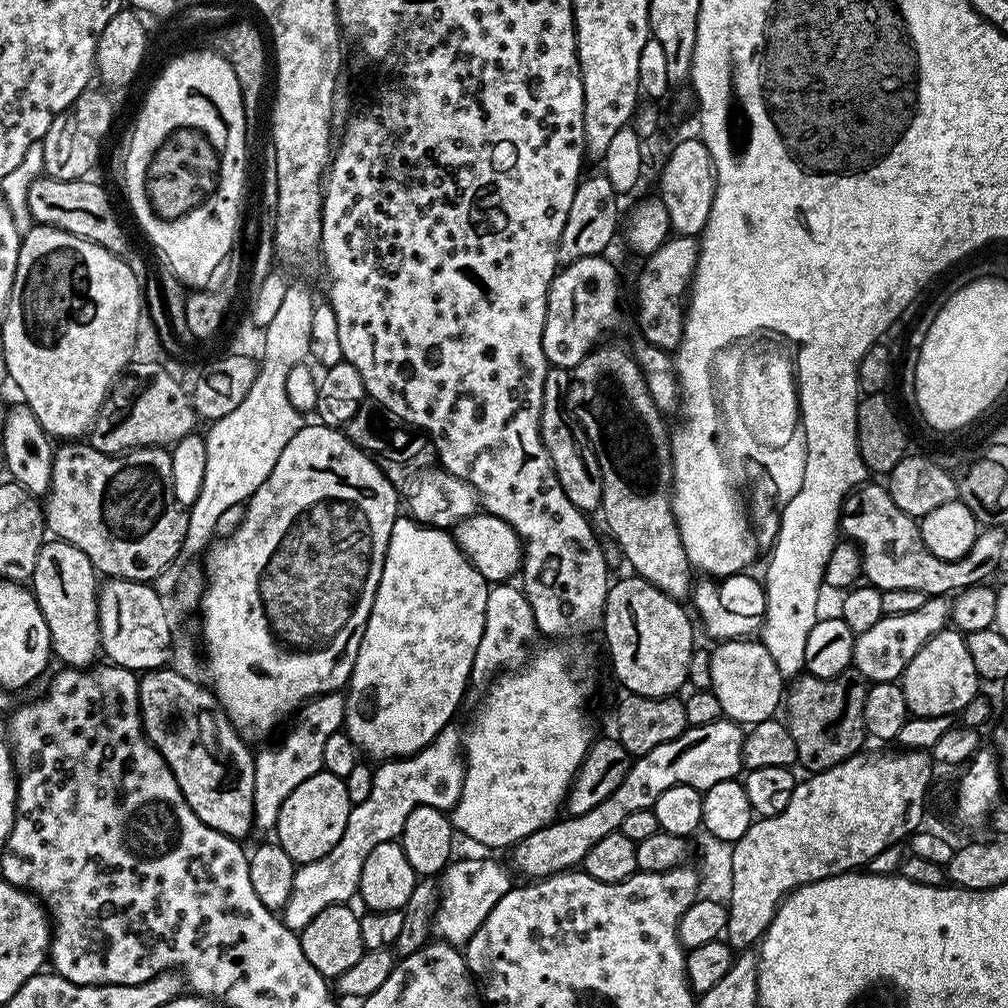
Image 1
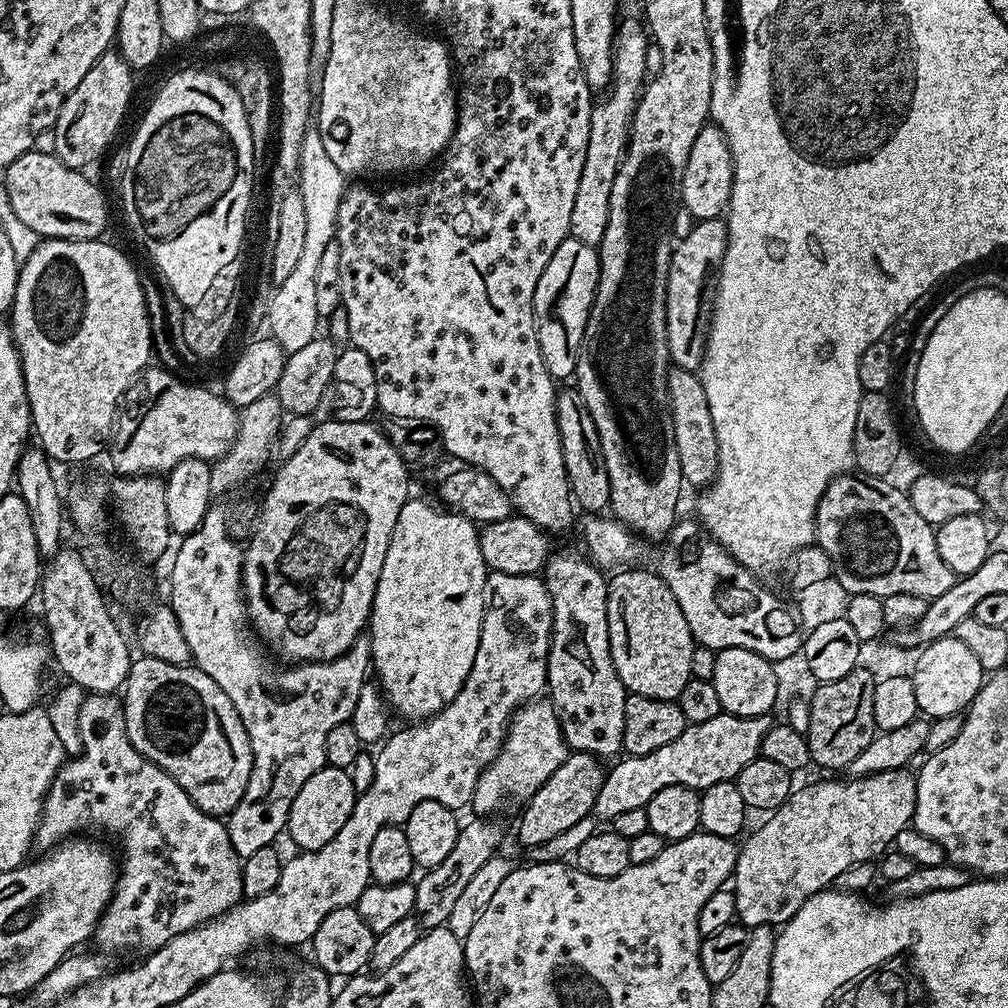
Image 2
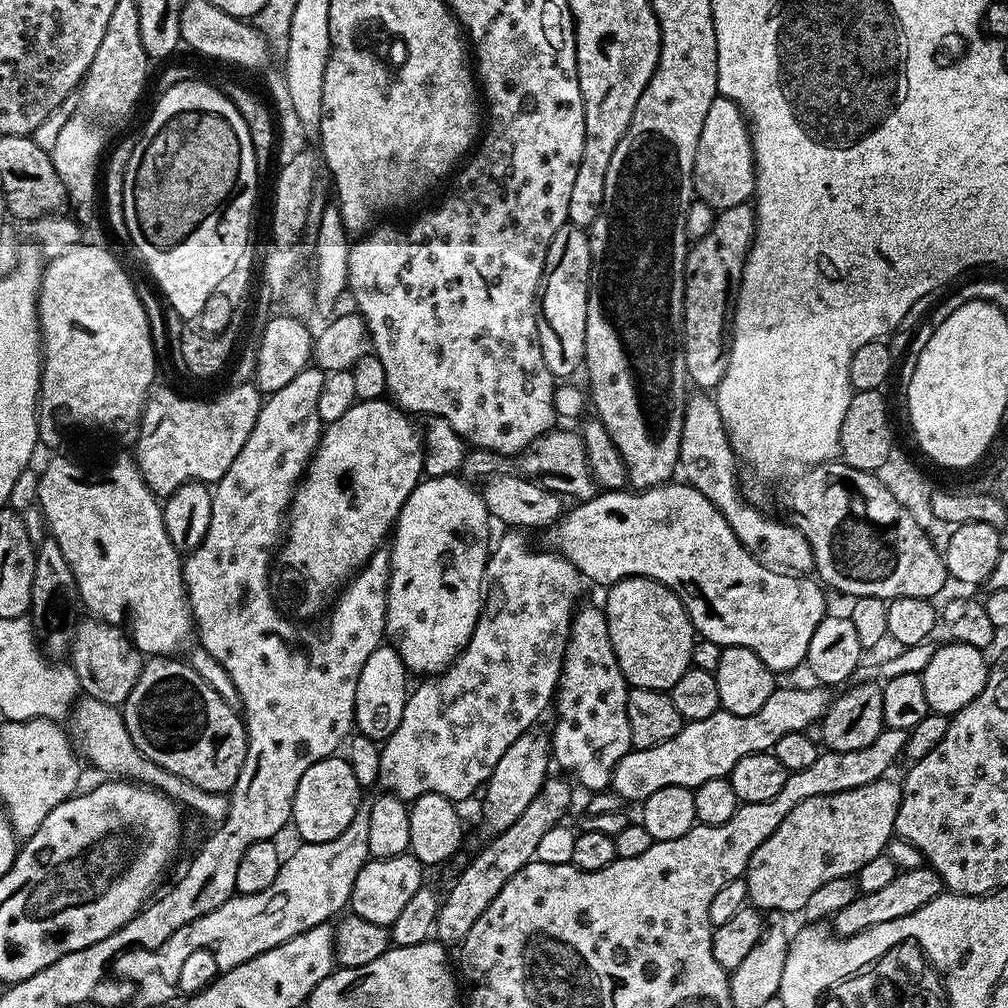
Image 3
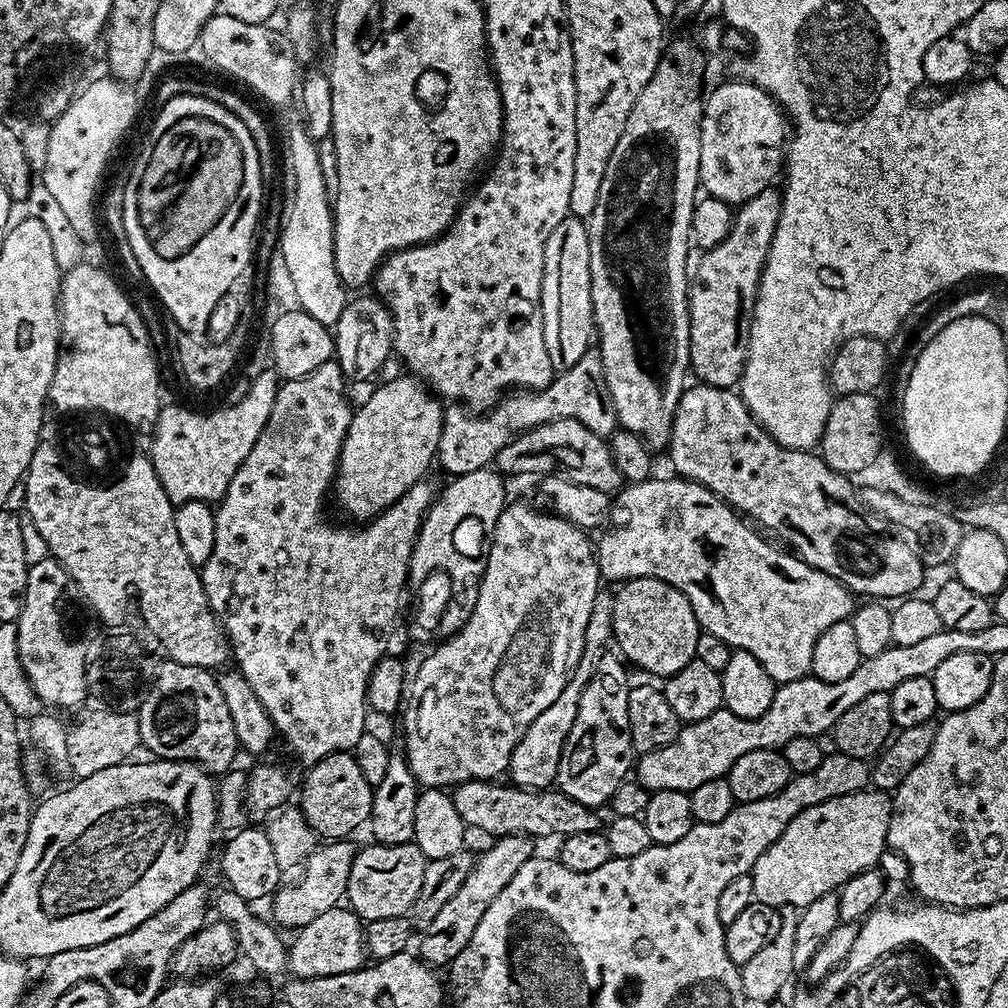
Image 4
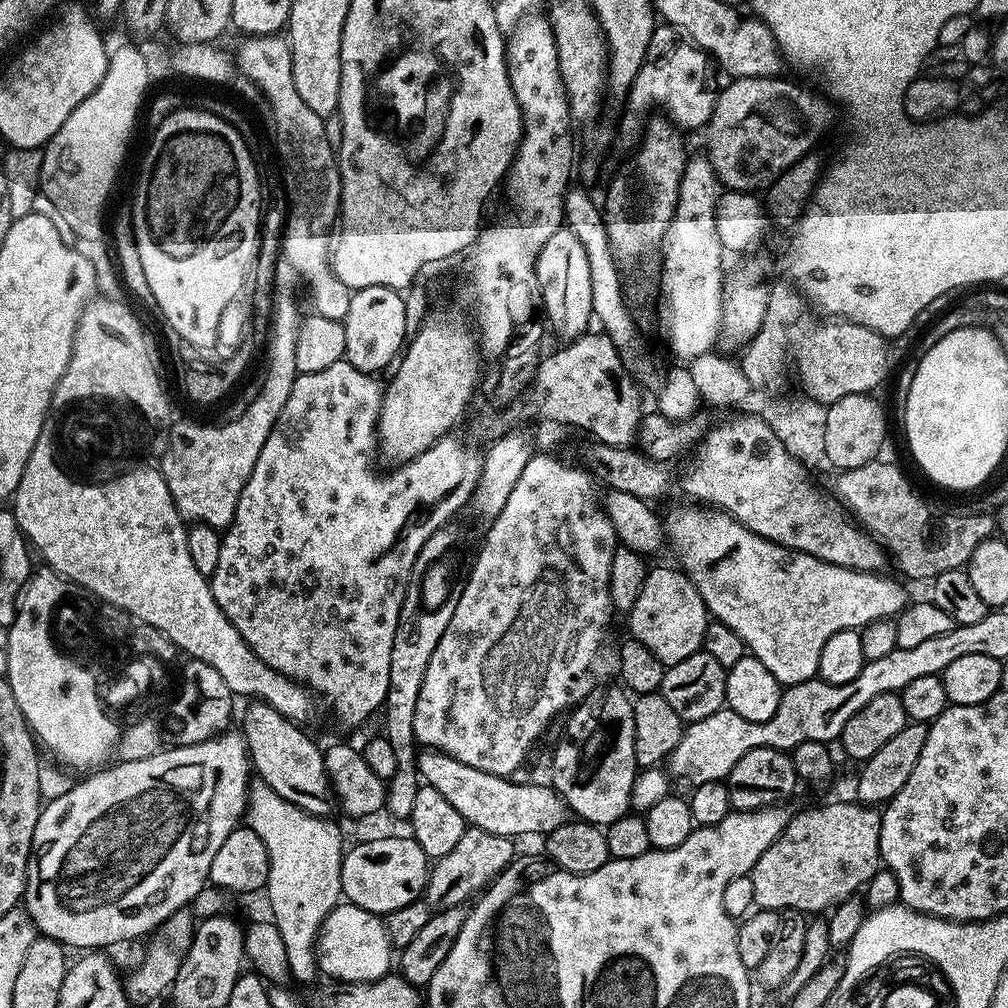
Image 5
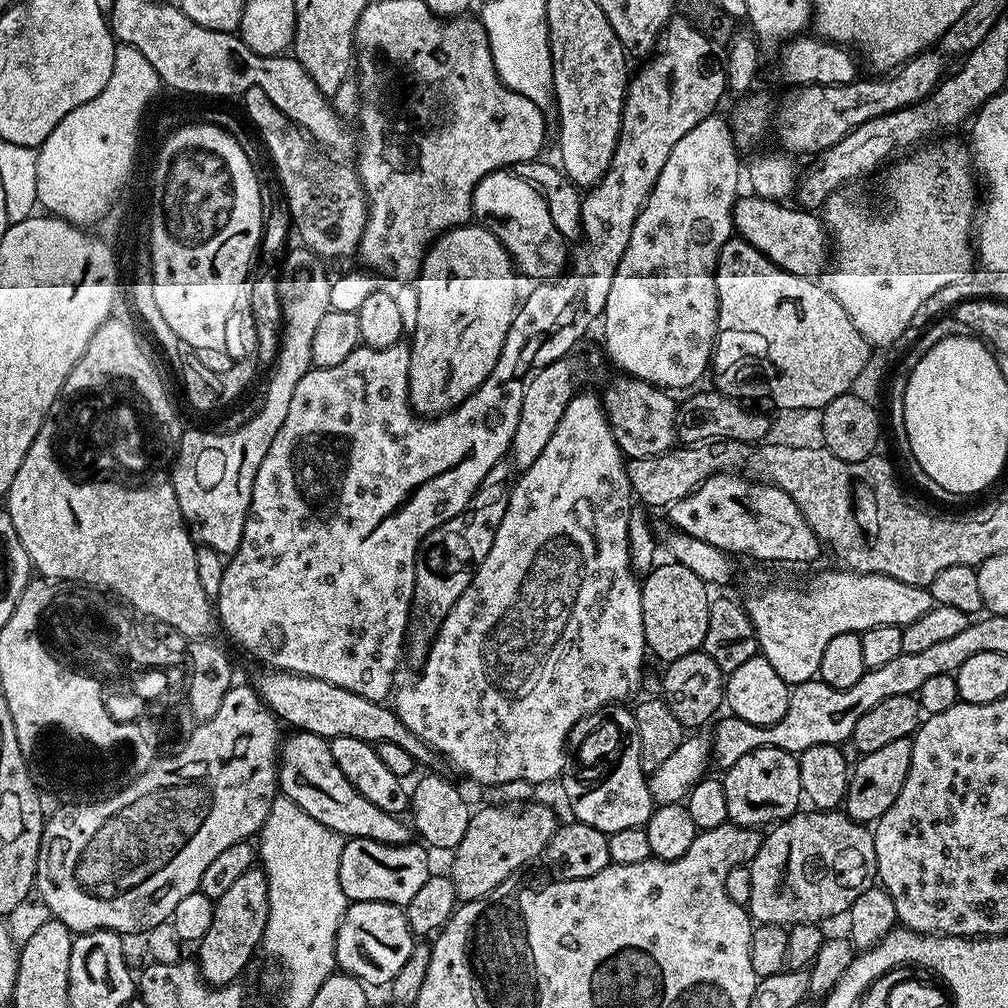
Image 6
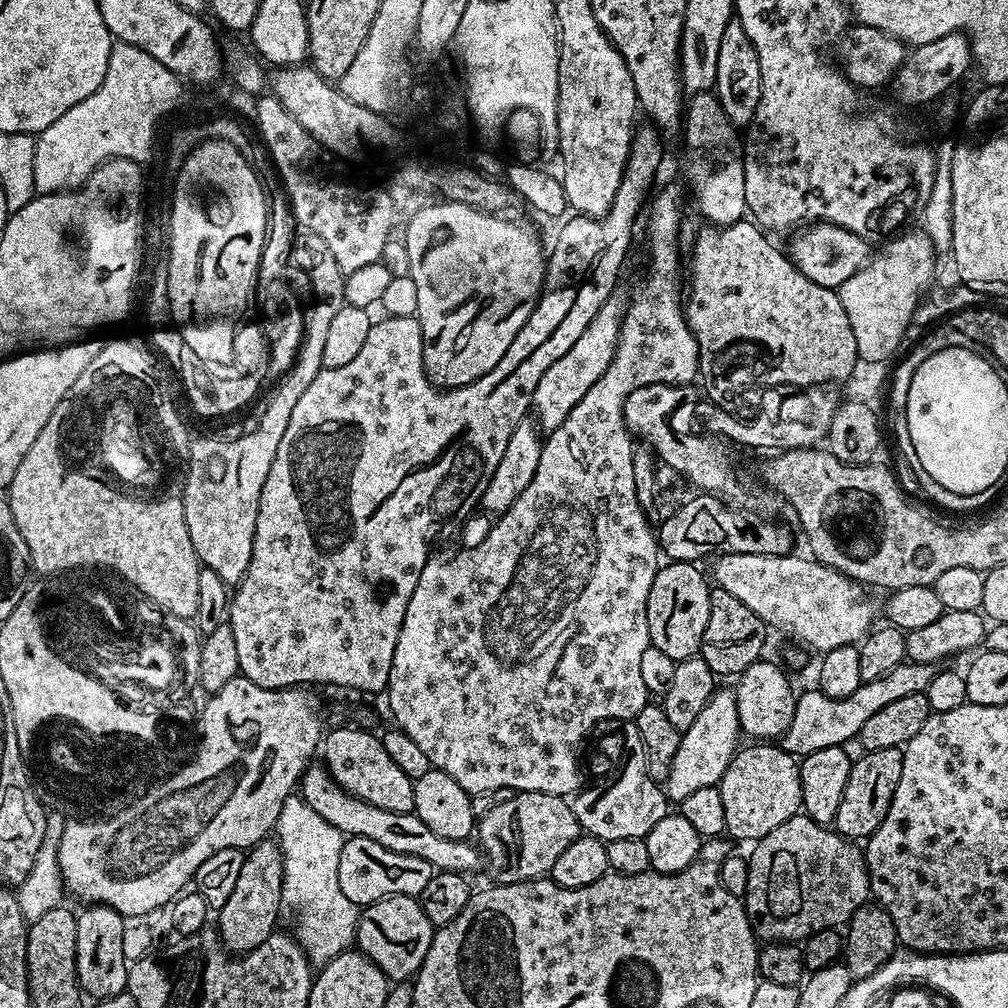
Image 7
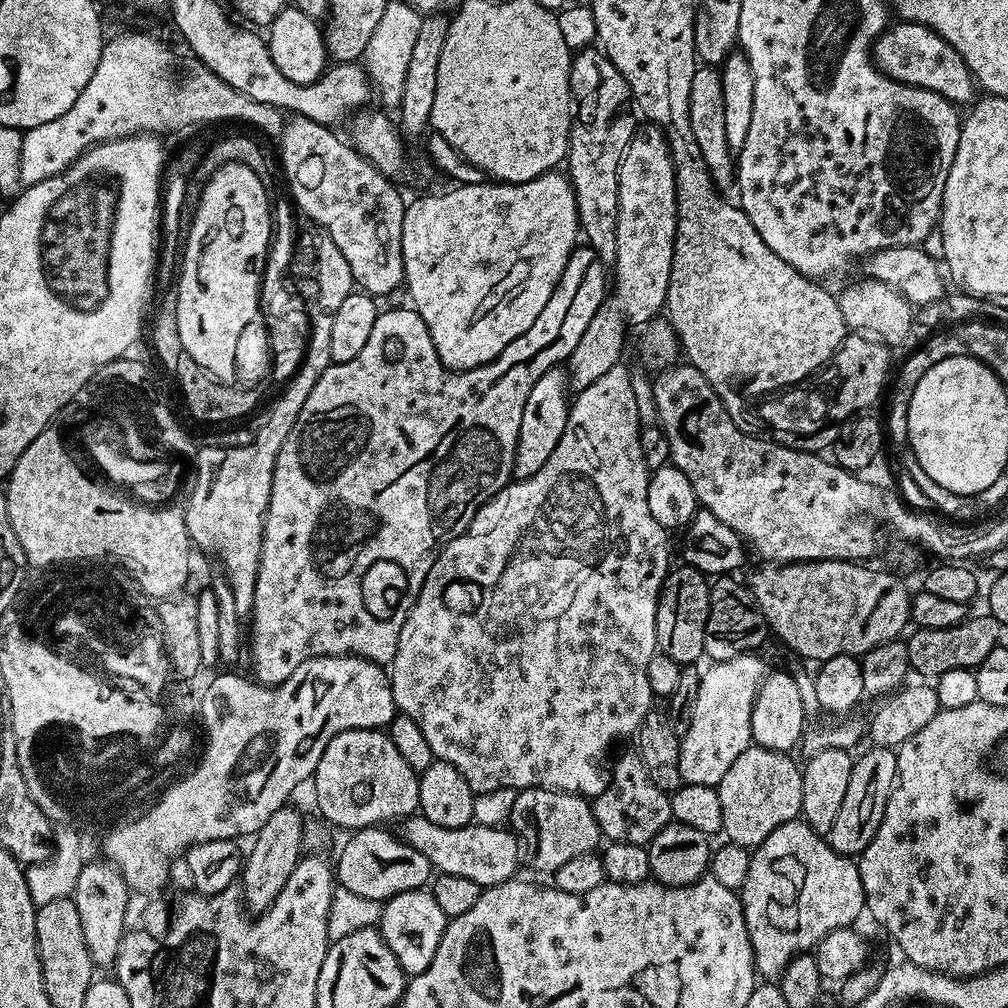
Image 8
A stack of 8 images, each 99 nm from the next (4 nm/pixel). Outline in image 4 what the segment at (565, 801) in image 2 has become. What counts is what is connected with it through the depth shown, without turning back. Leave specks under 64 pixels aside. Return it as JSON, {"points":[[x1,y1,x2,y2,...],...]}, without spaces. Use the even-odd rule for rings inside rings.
{"points":[[523,834,502,836,493,839,489,844,492,845,481,856,477,855,473,859,470,874,466,874,466,882,462,882,450,902,446,902,446,906,438,910,434,922,430,922,427,928,423,929,421,936,424,937,420,940,418,955,424,963,433,966,451,965,452,960,458,958,462,950,466,950,466,942,470,942,470,937,478,927,478,922,482,922,482,914,486,914,490,902,494,902,494,898,502,894,506,882,510,882,510,878,518,874,518,869,534,856,533,841]]}

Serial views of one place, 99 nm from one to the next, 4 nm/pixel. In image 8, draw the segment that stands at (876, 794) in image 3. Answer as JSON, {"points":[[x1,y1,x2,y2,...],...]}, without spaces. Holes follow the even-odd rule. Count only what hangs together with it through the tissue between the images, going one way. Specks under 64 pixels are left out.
{"points":[[800,818,778,826,778,830,756,845,751,853,749,873,738,895,740,905,744,907,756,975,768,982,779,978,794,956,815,949,826,934,853,925,854,920,865,911,860,868,855,859,838,855,829,847,825,837,818,835]]}

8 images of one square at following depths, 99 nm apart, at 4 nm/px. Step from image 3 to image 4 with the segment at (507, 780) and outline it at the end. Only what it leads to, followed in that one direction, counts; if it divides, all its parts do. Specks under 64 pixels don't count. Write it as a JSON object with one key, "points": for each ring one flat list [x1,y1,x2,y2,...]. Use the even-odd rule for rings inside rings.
{"points":[[601,588,596,592,594,603,591,606,590,619,586,626,586,637,583,638,582,656,578,660,578,665,572,668,568,676,566,686,562,688,561,694,555,698,554,702,542,710,534,722,526,730,526,734,519,740,511,754,508,763,507,775,515,787,527,788,529,791,543,791,549,789,556,781,558,763,561,762,562,746,568,737,570,729,574,726,574,719,578,714,578,702,581,701,582,691,586,688,586,683,590,682,594,670,607,655,607,644,613,639,613,591]]}

